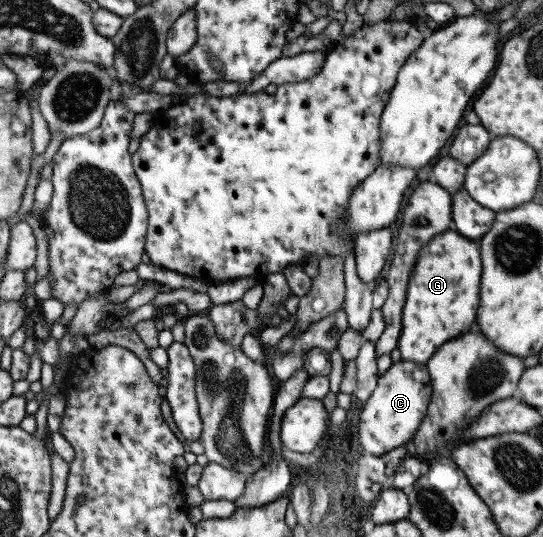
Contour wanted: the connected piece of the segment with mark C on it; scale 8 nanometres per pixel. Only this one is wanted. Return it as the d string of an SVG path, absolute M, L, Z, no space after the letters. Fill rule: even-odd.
M410 360L393 363L376 381L369 399L358 414L358 442L363 453L380 456L397 446L408 444L425 415L431 393L431 382L424 364Z

